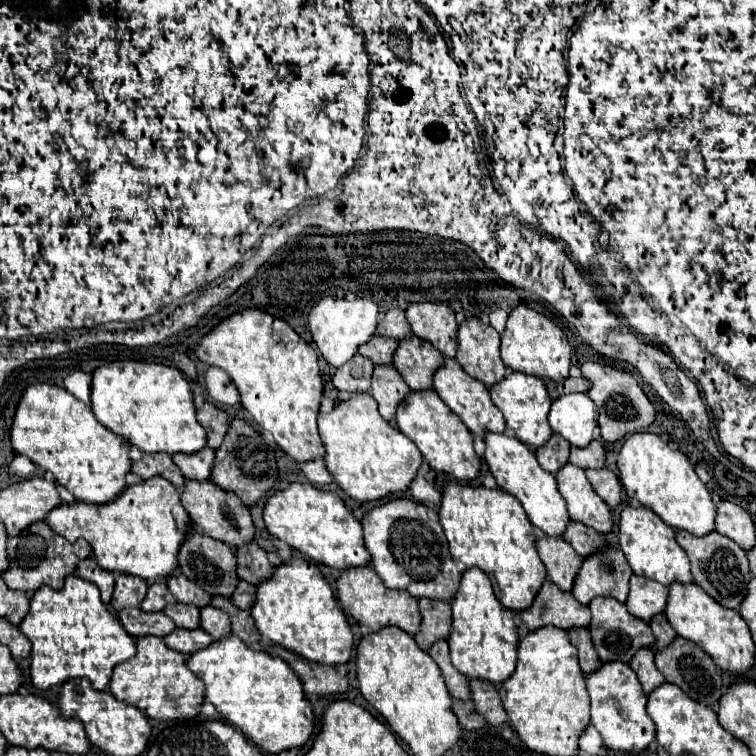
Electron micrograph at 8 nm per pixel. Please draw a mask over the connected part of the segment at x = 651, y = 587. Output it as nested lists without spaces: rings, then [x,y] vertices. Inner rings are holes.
[[[632,576],[630,578],[630,594],[626,600],[626,608],[632,616],[650,622],[656,614],[662,614],[668,600],[668,588],[656,584],[654,580]]]

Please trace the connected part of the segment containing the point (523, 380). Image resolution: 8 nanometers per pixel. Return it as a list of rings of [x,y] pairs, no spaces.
[[[508,372],[508,376],[504,380],[500,380],[498,384],[494,384],[490,388],[492,394],[492,402],[502,410],[506,424],[514,430],[516,438],[528,446],[532,446],[532,450],[542,448],[550,436],[554,434],[550,424],[548,424],[548,410],[550,410],[550,396],[546,392],[546,386],[540,378],[534,376],[526,376],[522,372]]]

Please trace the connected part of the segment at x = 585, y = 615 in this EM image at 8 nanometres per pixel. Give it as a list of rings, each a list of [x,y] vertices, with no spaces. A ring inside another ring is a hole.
[[[550,580],[544,582],[534,604],[520,612],[524,624],[530,632],[542,626],[556,626],[562,630],[570,628],[588,628],[590,626],[590,608],[582,606],[570,592],[560,592]]]

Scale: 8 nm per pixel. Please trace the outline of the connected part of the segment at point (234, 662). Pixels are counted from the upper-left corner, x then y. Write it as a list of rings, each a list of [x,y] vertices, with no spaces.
[[[228,634],[222,640],[216,640],[214,644],[210,644],[208,648],[192,654],[188,660],[188,668],[206,684],[206,702],[214,704],[216,710],[232,726],[236,726],[248,740],[252,740],[264,752],[280,754],[284,750],[302,748],[314,734],[316,720],[314,720],[312,704],[304,696],[300,678],[282,658],[270,656],[268,652],[262,652],[262,650],[252,650],[238,636]]]

